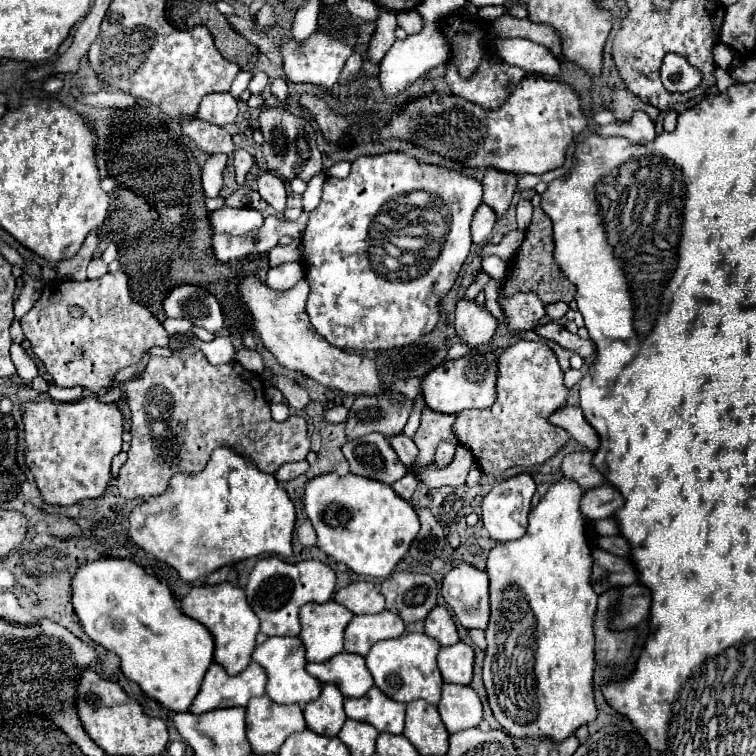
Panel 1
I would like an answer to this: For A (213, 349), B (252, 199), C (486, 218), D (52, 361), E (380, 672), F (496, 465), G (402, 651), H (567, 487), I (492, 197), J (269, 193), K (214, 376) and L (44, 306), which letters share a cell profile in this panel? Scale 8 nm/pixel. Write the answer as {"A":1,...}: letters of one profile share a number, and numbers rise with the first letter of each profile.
{"A":1,"B":2,"C":3,"D":4,"E":5,"F":6,"G":5,"H":7,"I":8,"J":9,"K":10,"L":4}

